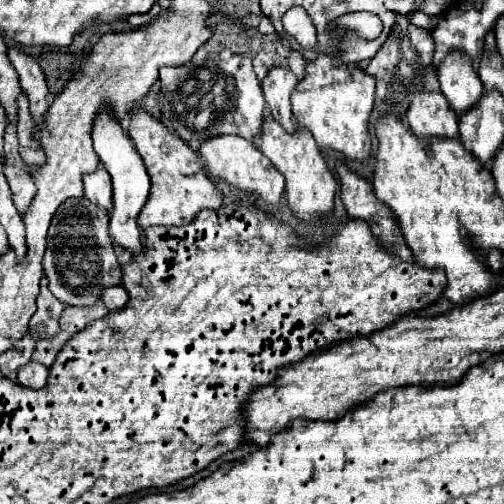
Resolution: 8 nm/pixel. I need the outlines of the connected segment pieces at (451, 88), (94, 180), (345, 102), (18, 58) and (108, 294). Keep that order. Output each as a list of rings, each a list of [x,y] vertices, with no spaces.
[[[451,51],[437,67],[437,79],[441,93],[447,97],[449,105],[463,115],[471,109],[483,95],[483,83],[475,71],[475,63],[461,55],[461,51]]]
[[[97,167],[97,171],[93,171],[93,173],[87,173],[83,177],[83,185],[85,185],[85,197],[91,203],[111,211],[111,207],[113,207],[111,179],[109,179],[109,173],[103,167]]]
[[[321,55],[315,61],[307,61],[305,65],[305,77],[297,83],[297,91],[293,91],[293,115],[301,127],[307,127],[319,149],[335,149],[341,151],[349,159],[365,161],[371,153],[371,135],[369,135],[369,113],[373,109],[375,101],[375,79],[373,75],[365,73],[359,65],[355,63],[341,63],[337,57],[331,55]]]
[[[9,47],[9,59],[13,63],[13,67],[17,69],[19,73],[19,83],[21,83],[21,89],[27,93],[29,97],[29,109],[31,109],[31,115],[35,119],[35,123],[43,123],[43,113],[49,109],[49,103],[47,103],[47,83],[45,83],[45,75],[39,67],[39,63],[27,55],[25,51],[17,49],[17,47]]]
[[[121,285],[109,287],[109,291],[103,291],[103,303],[107,305],[109,311],[117,311],[117,309],[125,307],[127,301],[129,301],[129,295]]]

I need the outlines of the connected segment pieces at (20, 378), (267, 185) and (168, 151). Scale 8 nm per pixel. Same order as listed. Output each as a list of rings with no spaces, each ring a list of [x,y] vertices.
[[[29,361],[25,367],[21,367],[21,371],[17,371],[17,383],[23,387],[41,389],[47,383],[47,375],[49,375],[49,369],[45,365]]]
[[[217,135],[209,141],[203,141],[199,147],[199,153],[205,159],[205,167],[211,177],[215,179],[225,179],[229,185],[235,185],[243,191],[253,191],[261,201],[279,205],[281,203],[281,193],[285,189],[285,179],[283,175],[265,159],[265,155],[247,139],[241,139],[237,135]]]
[[[133,107],[133,111],[129,111],[129,117],[129,137],[143,157],[143,163],[151,177],[149,201],[143,205],[137,219],[141,229],[151,225],[181,227],[191,223],[201,209],[219,209],[223,205],[223,193],[205,173],[203,163],[199,163],[199,155],[181,137],[173,137],[173,131],[151,117],[145,107]]]

